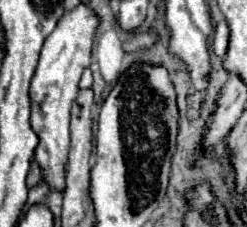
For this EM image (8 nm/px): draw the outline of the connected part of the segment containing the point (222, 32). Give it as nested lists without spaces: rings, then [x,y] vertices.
[[[219,20],[217,28],[215,28],[215,34],[213,34],[213,52],[217,56],[223,56],[225,54],[225,50],[227,50],[227,38],[229,38],[227,22],[225,20]]]

